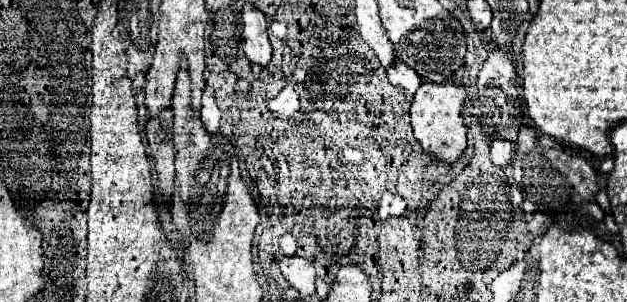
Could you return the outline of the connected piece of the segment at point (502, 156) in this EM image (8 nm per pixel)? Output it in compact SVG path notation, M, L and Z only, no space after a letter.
M493 138L489 148L489 160L497 162L497 166L505 166L509 158L513 158L513 143L505 139Z

